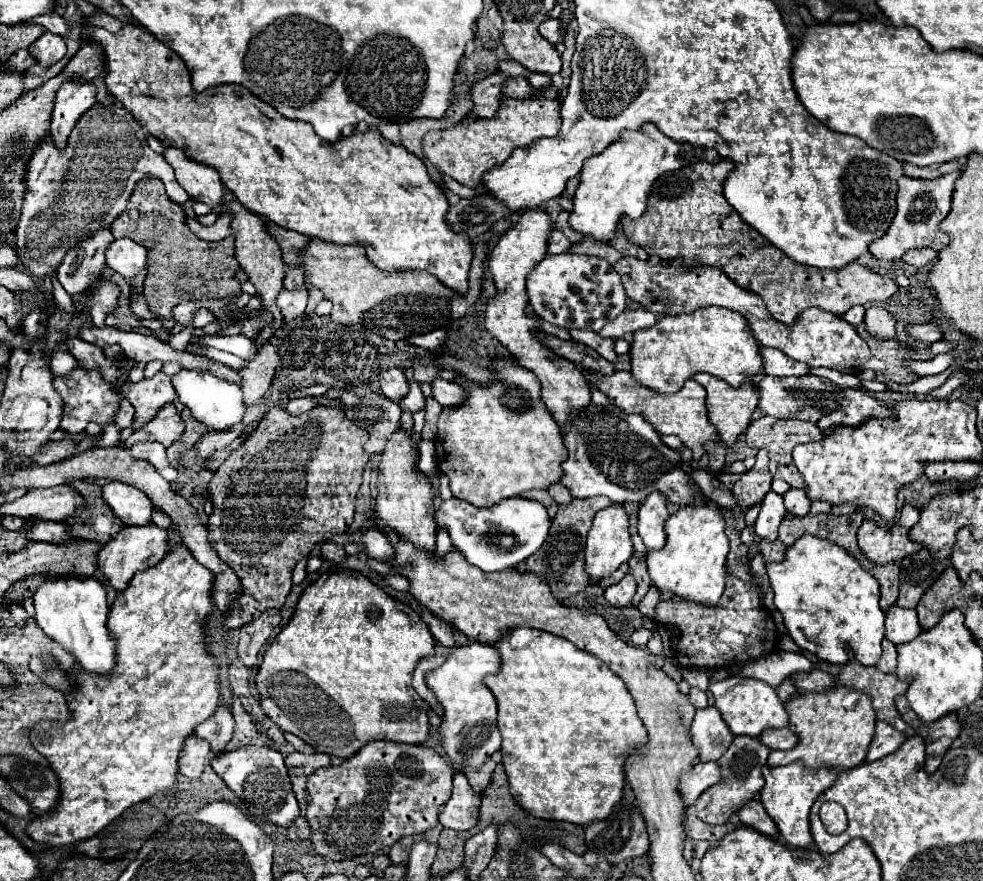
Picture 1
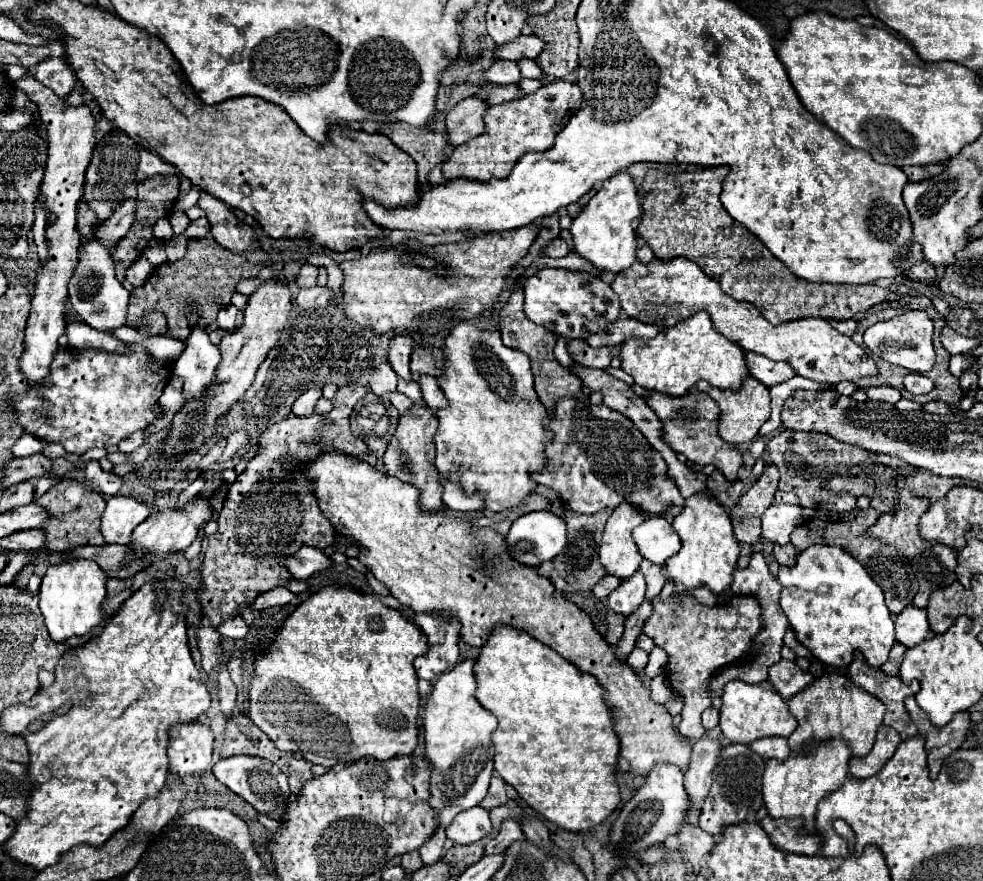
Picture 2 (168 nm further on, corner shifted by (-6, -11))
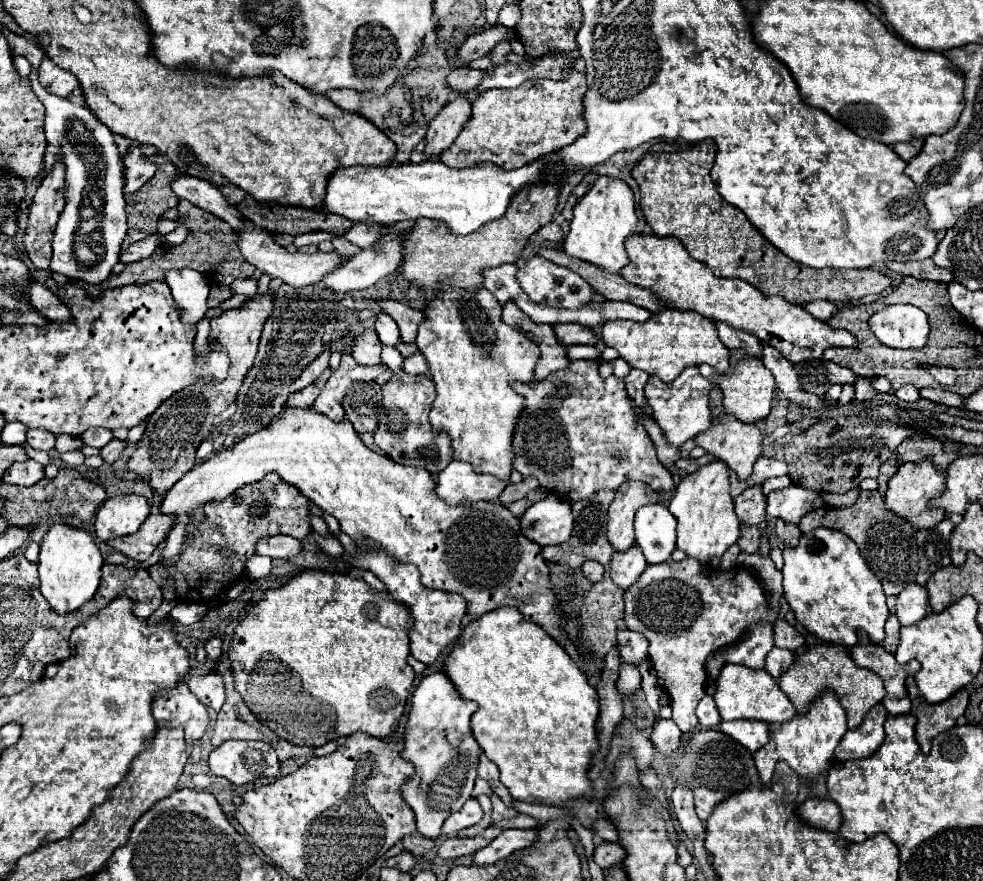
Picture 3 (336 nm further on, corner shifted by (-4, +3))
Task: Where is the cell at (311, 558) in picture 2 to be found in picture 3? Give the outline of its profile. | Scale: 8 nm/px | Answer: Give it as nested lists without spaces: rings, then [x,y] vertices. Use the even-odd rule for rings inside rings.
[[[270,536],[258,540],[256,554],[270,558],[292,558],[300,554],[300,544],[292,536]]]

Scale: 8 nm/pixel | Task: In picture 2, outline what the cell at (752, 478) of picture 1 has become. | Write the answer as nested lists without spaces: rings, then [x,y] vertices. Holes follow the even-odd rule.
[[[774,464],[766,466],[764,474],[750,486],[750,490],[740,498],[734,516],[734,536],[738,542],[754,544],[760,540],[760,518],[764,510],[774,502],[774,494],[778,490],[778,470]]]

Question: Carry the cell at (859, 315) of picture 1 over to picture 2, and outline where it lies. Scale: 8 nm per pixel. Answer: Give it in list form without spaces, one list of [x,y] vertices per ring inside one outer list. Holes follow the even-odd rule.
[[[842,320],[842,322],[830,322],[840,334],[846,334],[846,336],[854,336],[856,328],[858,328],[858,322],[856,320]]]

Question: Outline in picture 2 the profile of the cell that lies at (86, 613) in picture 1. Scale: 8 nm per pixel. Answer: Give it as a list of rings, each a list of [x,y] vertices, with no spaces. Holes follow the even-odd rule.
[[[64,558],[58,564],[50,566],[42,578],[38,596],[44,624],[54,642],[66,642],[72,636],[88,634],[90,630],[100,628],[102,622],[108,618],[102,608],[106,598],[106,576],[94,560]]]

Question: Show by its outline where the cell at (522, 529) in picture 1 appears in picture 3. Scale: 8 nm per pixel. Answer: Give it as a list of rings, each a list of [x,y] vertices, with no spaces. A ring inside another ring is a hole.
[[[556,494],[532,504],[520,520],[524,536],[540,546],[566,542],[574,528],[570,502]]]

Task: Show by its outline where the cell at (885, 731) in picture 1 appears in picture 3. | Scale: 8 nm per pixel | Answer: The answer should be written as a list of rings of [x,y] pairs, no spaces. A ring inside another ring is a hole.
[[[882,704],[874,706],[862,724],[854,730],[848,730],[838,748],[834,750],[834,760],[846,762],[846,760],[858,760],[868,758],[882,742],[884,742],[884,720],[886,720],[886,708]]]

